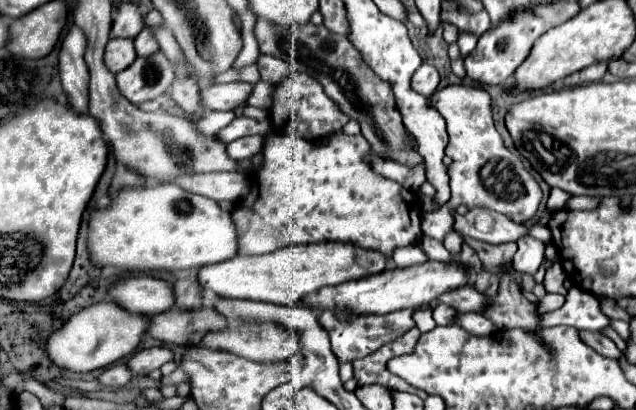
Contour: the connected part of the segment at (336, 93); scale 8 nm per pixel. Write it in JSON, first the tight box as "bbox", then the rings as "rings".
{"bbox":[254,20,422,166],"rings":[[[258,20],[254,32],[256,32],[256,38],[258,38],[258,44],[260,44],[260,52],[262,52],[262,54],[274,56],[274,58],[282,58],[282,60],[290,62],[296,72],[306,72],[306,74],[310,74],[312,78],[316,78],[316,80],[324,86],[324,92],[326,92],[334,102],[338,102],[338,106],[340,106],[350,118],[356,118],[356,120],[360,122],[364,138],[372,144],[372,148],[374,148],[378,154],[382,154],[382,156],[388,158],[388,160],[406,164],[406,166],[414,166],[414,164],[420,164],[420,162],[422,162],[422,156],[420,156],[418,152],[404,148],[406,130],[402,128],[402,116],[400,116],[400,112],[394,110],[394,94],[392,94],[390,82],[378,78],[378,76],[362,62],[358,50],[350,44],[350,40],[348,40],[346,36],[334,34],[334,32],[326,30],[324,26],[314,26],[314,24],[282,28],[282,26],[274,26],[274,24],[266,22],[266,20]]]}

